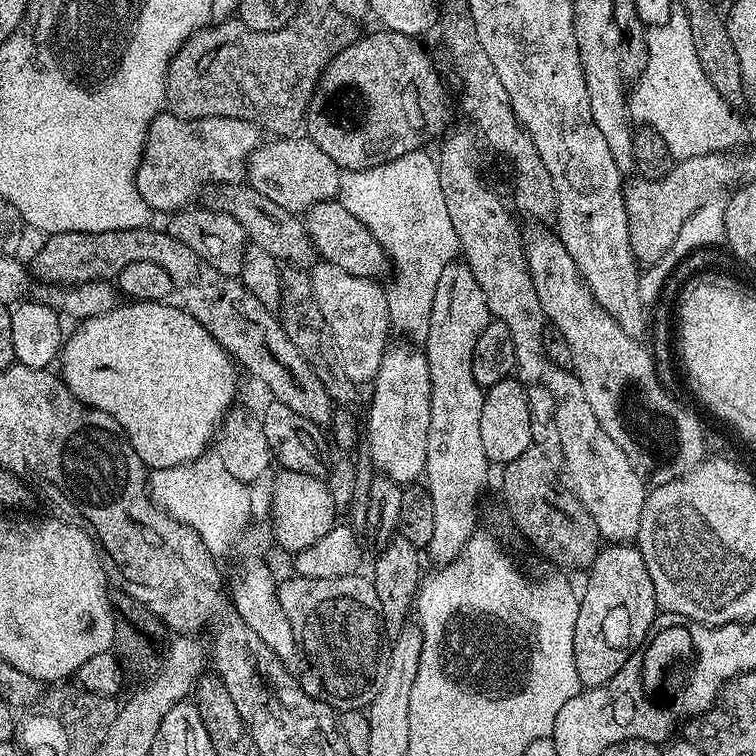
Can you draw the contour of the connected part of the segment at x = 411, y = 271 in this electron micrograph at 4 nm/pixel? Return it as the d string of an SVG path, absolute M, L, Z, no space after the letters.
M421 150L402 158L353 172L341 171L339 201L382 246L391 267L396 268L392 285L387 285L388 309L397 321L423 325L434 306L438 277L460 252L458 234L450 222L438 182L435 159Z

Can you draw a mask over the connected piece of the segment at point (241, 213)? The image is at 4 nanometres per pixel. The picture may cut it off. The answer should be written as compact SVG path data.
M214 184L204 189L202 204L215 212L230 214L230 218L242 226L245 237L255 247L266 250L266 254L273 256L277 262L303 270L311 269L317 263L316 247L310 242L310 234L304 228L303 219L295 212L282 210L282 206L266 198L266 194L258 194L258 190L254 190L251 184Z

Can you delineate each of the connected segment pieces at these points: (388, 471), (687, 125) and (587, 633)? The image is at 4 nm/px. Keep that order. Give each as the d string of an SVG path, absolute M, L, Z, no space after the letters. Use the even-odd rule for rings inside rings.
M396 344L384 349L384 357L378 366L378 374L371 381L372 401L368 404L368 448L373 469L379 475L392 479L401 486L412 486L424 475L426 466L426 438L430 430L430 366L424 357L423 347L412 344Z
M673 11L672 17L660 28L648 32L648 61L636 84L631 85L628 111L637 125L648 125L662 135L676 160L694 158L698 154L727 152L741 147L744 120L737 109L727 104L710 86L710 78L694 54L694 34L690 34L688 14Z
M631 543L601 547L586 576L588 581L580 596L578 622L574 622L574 666L584 688L597 688L610 682L610 678L626 666L630 654L647 641L658 609L650 570L646 570L639 547Z

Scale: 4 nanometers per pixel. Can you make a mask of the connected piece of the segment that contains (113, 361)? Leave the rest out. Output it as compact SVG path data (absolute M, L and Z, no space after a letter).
M124 302L106 314L81 320L73 327L72 337L63 341L58 357L58 372L65 386L80 403L114 418L148 470L189 463L207 453L236 396L238 368L232 357L202 322L173 304Z

